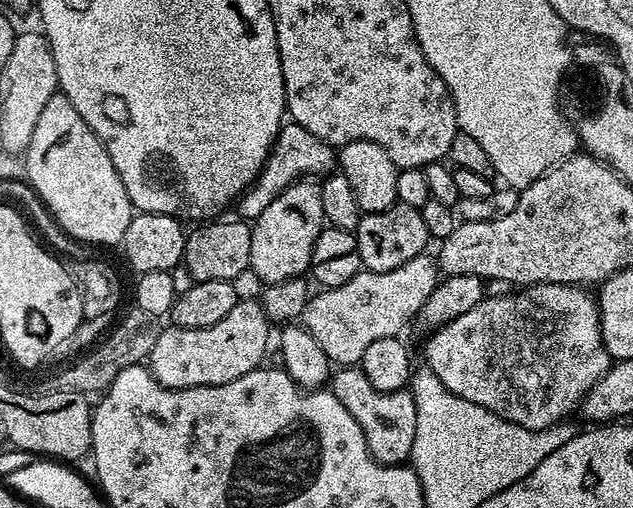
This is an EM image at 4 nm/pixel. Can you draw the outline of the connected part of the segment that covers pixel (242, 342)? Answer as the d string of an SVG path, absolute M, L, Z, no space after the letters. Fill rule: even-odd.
M239 300L214 326L206 326L206 330L186 330L185 328L165 327L158 334L158 342L154 342L154 350L150 350L146 367L163 388L193 388L194 386L218 386L226 382L234 382L234 378L242 378L242 374L250 374L250 370L261 367L265 363L264 355L268 352L268 328L270 322L262 310L259 300Z

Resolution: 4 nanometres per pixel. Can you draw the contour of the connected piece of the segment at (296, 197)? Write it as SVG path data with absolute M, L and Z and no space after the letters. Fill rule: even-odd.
M305 178L291 184L257 220L251 221L252 241L250 242L250 262L248 266L258 274L265 284L286 282L303 277L312 267L314 242L325 228L322 214L322 194L320 184Z

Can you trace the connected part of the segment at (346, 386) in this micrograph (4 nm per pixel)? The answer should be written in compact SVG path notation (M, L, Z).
M358 366L337 367L330 377L330 390L334 394L334 398L338 398L338 402L342 402L342 406L346 406L346 410L350 410L350 418L354 418L358 422L358 426L362 426L366 446L379 464L404 464L411 457L414 446L414 426L418 423L418 414L414 410L414 398L411 391L374 390L374 386L370 386L370 378L366 378L366 374Z

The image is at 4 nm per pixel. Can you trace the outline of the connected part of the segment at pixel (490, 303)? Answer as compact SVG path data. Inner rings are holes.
M534 284L517 292L516 297L485 298L474 310L466 310L466 314L458 314L449 324L435 329L424 344L423 363L450 394L486 406L486 410L526 430L547 433L548 428L579 409L585 394L606 375L614 361L602 338L600 305L587 287Z

